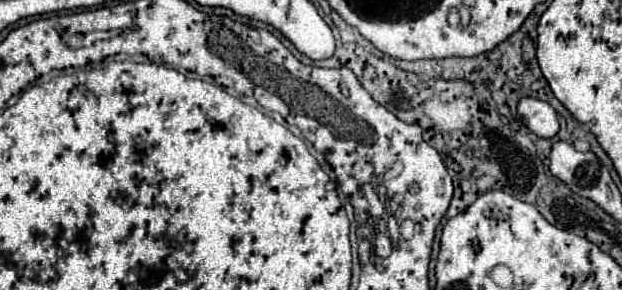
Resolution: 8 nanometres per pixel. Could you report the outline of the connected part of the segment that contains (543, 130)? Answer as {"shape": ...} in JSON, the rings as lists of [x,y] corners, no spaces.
{"shape":[[[534,97],[520,99],[518,115],[524,119],[524,125],[538,137],[552,139],[560,129],[558,113],[554,111],[550,103],[540,101],[540,99],[534,99]]]}

